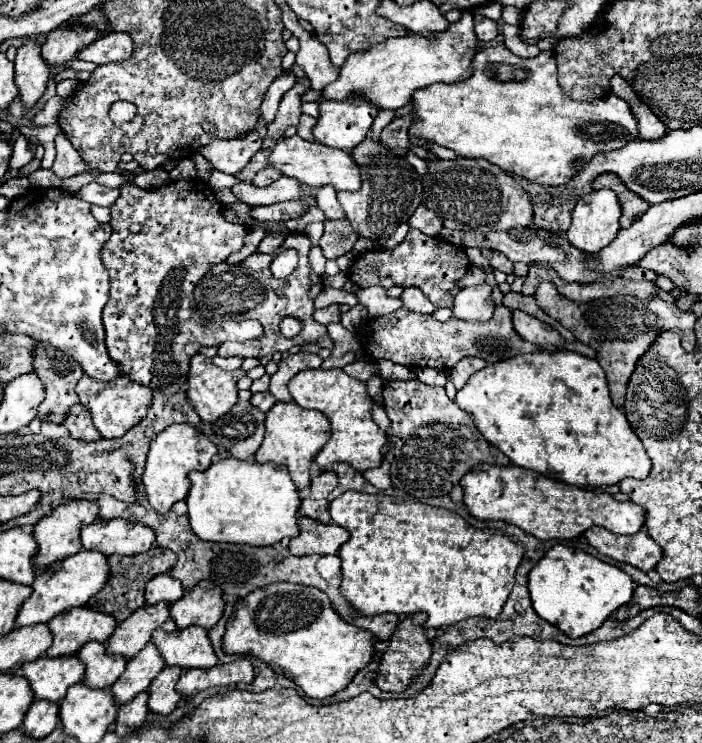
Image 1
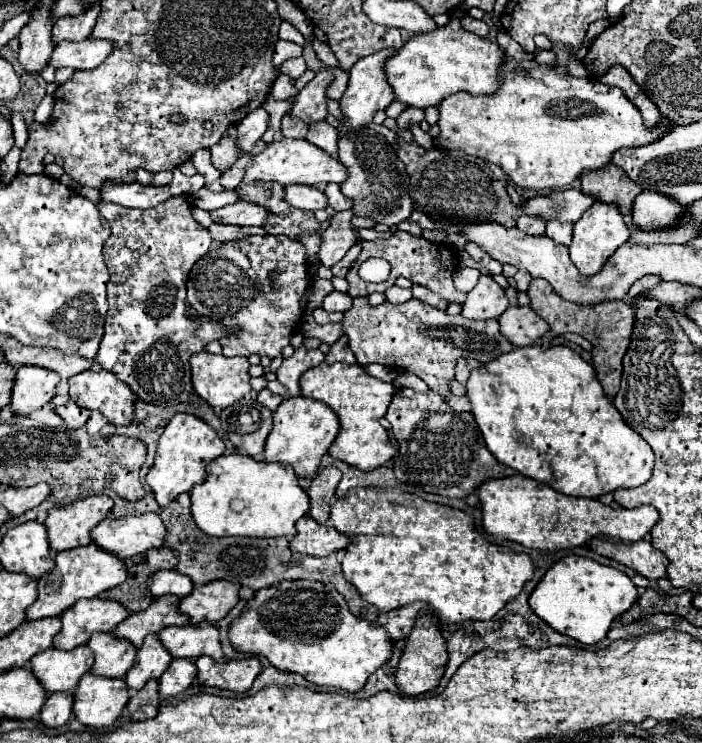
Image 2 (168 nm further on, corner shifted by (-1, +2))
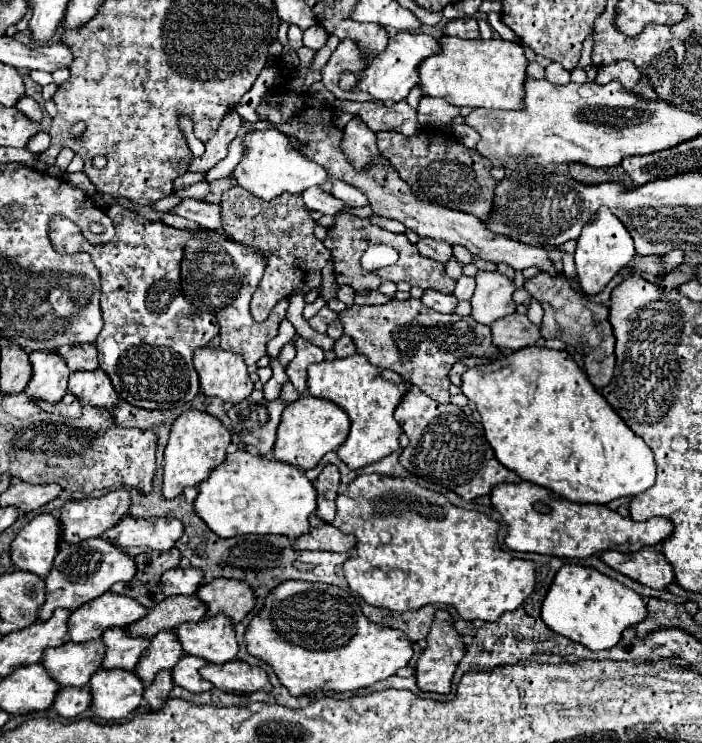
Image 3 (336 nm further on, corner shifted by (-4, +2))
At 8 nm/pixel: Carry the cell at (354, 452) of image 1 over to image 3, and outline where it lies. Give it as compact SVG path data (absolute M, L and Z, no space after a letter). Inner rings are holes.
M354 354L348 358L336 358L332 362L318 362L308 368L308 392L316 398L324 398L340 406L350 418L350 434L346 442L336 450L338 458L352 470L364 468L390 456L400 448L398 436L402 428L394 420L394 408L404 398L408 386L398 386L380 376L378 368L372 366L364 356Z

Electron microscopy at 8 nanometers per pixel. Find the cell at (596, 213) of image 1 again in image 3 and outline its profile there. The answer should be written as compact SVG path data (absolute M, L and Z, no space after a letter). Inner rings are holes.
M602 206L582 228L582 234L576 244L574 258L576 258L576 270L582 290L586 294L598 294L620 272L620 268L624 268L630 262L632 256L634 256L632 236L628 234L626 226L608 208Z

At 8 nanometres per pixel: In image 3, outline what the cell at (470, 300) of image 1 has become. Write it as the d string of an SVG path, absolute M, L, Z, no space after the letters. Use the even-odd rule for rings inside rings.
M482 272L476 274L476 290L470 300L472 318L480 324L492 324L516 310L512 300L514 282L502 276L500 272Z

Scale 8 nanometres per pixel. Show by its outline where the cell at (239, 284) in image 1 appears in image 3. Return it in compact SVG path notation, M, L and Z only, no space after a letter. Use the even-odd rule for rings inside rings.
M196 232L184 250L182 262L182 292L184 298L202 312L212 312L220 324L220 348L240 354L248 366L254 366L260 356L266 356L266 344L278 334L278 324L284 320L290 300L282 298L270 312L268 320L256 322L250 314L250 300L256 292L266 266L266 256L252 246L228 240L222 234Z

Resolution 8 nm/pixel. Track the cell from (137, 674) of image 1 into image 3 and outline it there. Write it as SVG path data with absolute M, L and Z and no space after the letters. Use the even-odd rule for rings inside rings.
M162 630L150 640L148 650L144 650L134 672L144 682L144 686L148 686L148 684L152 684L154 676L160 670L174 668L174 664L182 656L184 656L184 652L182 652L182 646L180 646L174 630Z

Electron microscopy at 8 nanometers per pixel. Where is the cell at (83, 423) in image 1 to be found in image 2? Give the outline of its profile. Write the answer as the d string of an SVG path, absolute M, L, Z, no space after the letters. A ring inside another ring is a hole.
M69 400L65 406L59 406L57 408L57 414L65 420L65 424L69 424L71 428L81 428L85 426L87 418L89 418L89 412L81 406L77 406L73 400Z

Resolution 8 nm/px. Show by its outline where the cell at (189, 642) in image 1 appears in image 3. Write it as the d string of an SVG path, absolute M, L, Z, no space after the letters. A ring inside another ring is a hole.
M224 616L180 624L176 628L176 636L184 654L200 656L214 664L224 664L236 658L238 652L232 620Z

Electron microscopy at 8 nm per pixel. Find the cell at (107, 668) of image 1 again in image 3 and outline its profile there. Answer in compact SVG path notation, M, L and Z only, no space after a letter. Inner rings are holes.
M124 628L104 630L102 640L106 644L106 654L104 654L102 666L108 670L112 670L112 668L134 670L142 652L148 648L148 640L128 636Z

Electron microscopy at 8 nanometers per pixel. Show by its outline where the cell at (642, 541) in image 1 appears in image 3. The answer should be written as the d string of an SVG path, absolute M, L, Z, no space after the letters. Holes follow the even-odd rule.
M646 546L630 554L618 550L606 550L600 554L600 558L614 570L656 590L664 590L674 580L672 566L664 558L660 546Z

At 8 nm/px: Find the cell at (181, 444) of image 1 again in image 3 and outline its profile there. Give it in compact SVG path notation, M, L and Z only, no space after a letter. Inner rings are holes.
M186 410L182 412L176 422L172 424L170 430L170 440L168 446L164 450L164 484L162 484L162 494L166 500L172 500L176 496L182 494L182 490L186 486L198 486L200 482L204 482L210 476L210 470L214 470L226 456L226 448L230 444L230 432L222 426L222 422L206 412L200 410Z

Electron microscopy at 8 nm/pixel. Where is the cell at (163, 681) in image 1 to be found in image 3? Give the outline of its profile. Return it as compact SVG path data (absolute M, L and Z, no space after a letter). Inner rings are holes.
M182 656L178 660L178 664L172 668L172 680L174 680L174 684L180 686L180 688L186 688L190 692L210 690L212 684L198 674L198 670L204 664L206 664L204 658L198 658L198 656Z

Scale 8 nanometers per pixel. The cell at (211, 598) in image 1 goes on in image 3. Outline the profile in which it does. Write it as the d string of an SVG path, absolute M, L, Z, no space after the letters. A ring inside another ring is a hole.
M216 578L198 588L196 598L208 606L206 616L228 616L234 624L240 622L254 608L254 594L246 582Z

